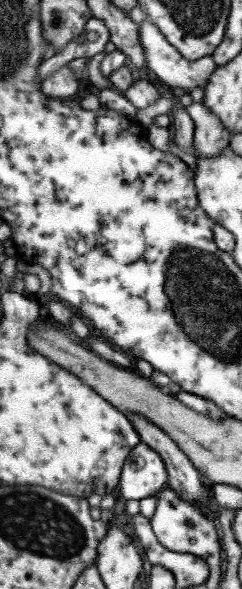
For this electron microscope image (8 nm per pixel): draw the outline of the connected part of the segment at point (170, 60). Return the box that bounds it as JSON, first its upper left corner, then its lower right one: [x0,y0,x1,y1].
[138,19,218,93]

